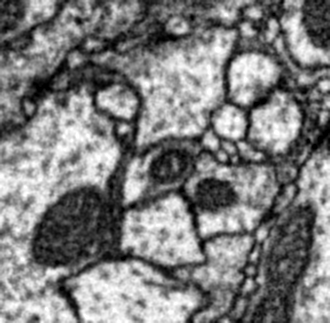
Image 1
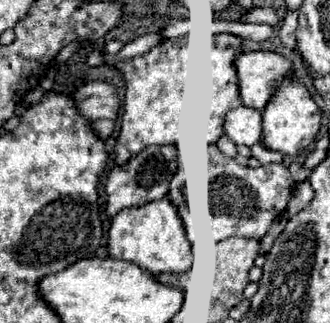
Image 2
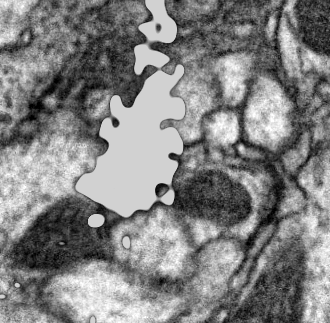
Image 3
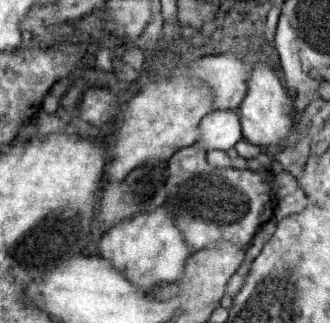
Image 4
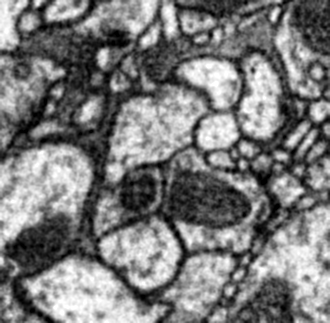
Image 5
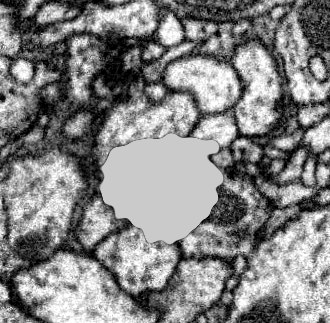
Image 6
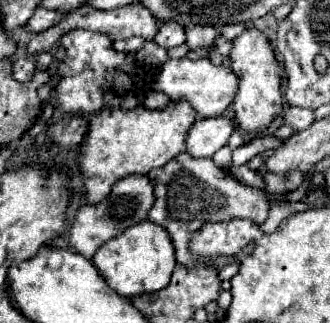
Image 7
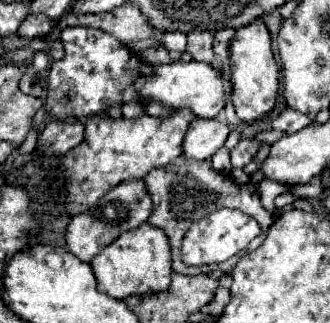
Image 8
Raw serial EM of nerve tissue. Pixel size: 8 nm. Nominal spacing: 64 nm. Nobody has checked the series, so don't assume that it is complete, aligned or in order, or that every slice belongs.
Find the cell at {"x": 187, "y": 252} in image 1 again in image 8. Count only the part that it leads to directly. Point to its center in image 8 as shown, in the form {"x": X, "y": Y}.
{"x": 139, "y": 264}

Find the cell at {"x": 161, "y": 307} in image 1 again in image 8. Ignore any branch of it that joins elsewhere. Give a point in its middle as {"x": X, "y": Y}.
{"x": 47, "y": 286}

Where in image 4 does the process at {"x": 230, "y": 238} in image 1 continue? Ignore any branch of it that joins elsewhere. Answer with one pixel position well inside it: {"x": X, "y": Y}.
{"x": 204, "y": 283}

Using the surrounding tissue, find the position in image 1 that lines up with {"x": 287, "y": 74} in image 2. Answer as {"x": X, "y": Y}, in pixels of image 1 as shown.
{"x": 268, "y": 73}

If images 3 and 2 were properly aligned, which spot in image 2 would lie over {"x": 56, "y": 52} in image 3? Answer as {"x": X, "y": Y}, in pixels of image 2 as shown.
{"x": 40, "y": 51}

